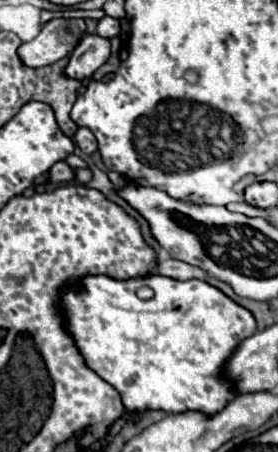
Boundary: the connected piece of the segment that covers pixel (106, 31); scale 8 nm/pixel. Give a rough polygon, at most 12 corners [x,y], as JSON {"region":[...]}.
{"region":[[112,17],[98,21],[96,33],[112,39],[120,34],[120,21]]}

